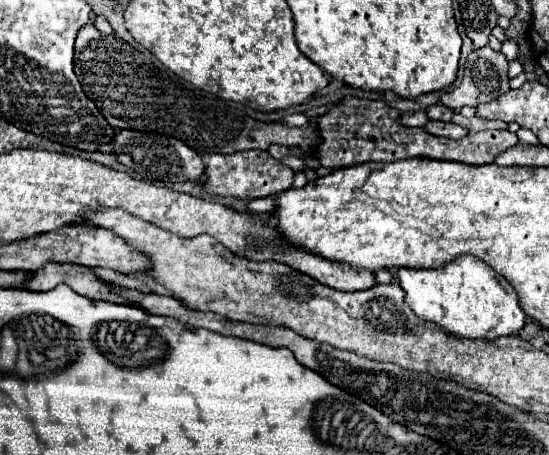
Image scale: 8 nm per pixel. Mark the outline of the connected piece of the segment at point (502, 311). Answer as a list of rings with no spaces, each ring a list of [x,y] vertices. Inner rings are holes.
[[[461,255],[447,267],[415,269],[399,267],[397,279],[405,291],[405,303],[425,321],[433,321],[445,331],[467,339],[499,339],[517,335],[527,323],[527,315],[519,305],[515,289],[495,273],[485,261],[471,255]]]

